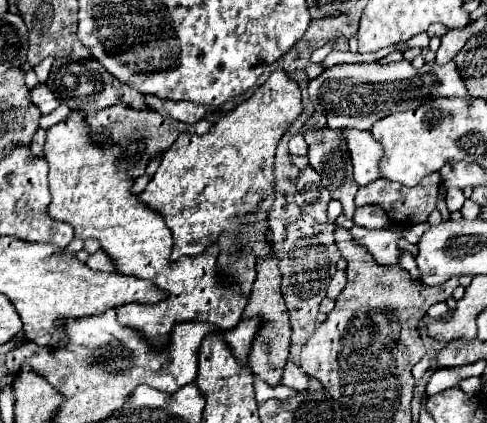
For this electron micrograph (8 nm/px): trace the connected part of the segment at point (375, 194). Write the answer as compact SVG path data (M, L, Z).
M431 173L429 177L425 177L421 183L417 183L415 187L407 187L407 185L397 185L389 179L377 179L365 187L359 187L357 195L355 195L355 205L379 205L385 209L385 213L391 217L393 223L401 225L401 227L411 227L415 223L423 223L427 221L429 213L437 207L437 193L439 193L439 185L441 185L441 177L439 173Z

